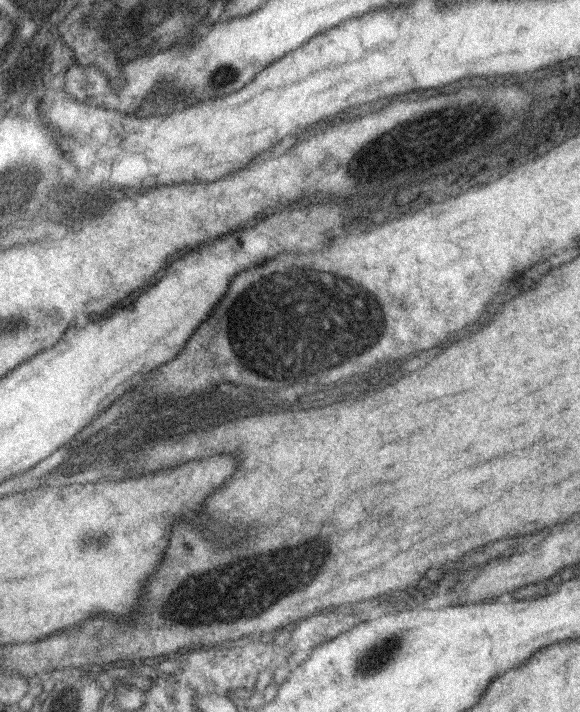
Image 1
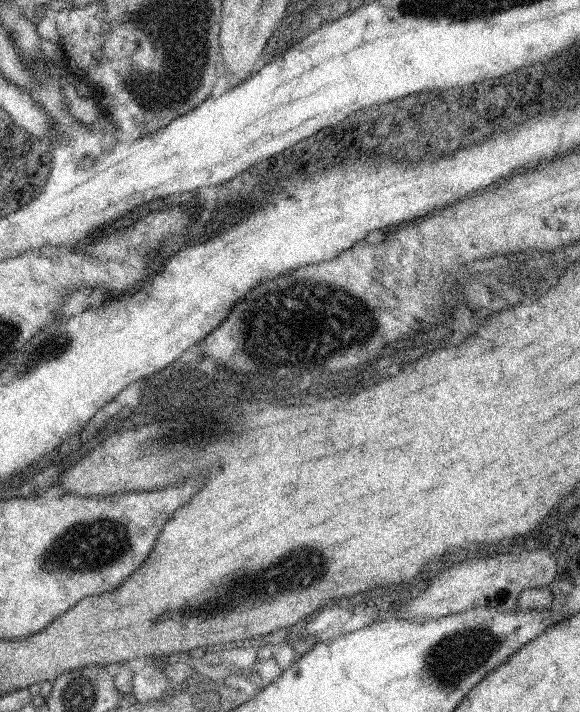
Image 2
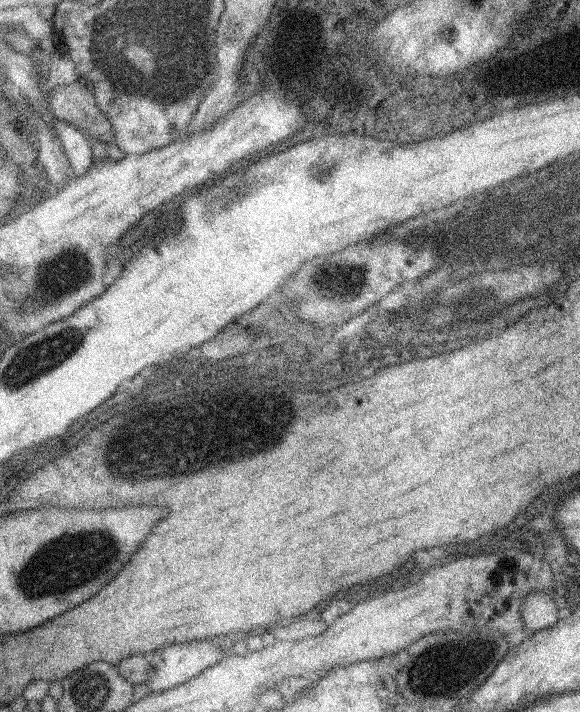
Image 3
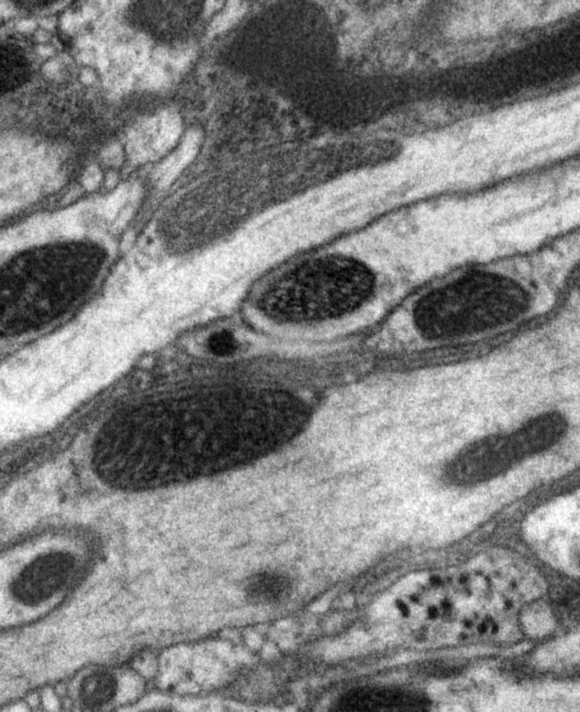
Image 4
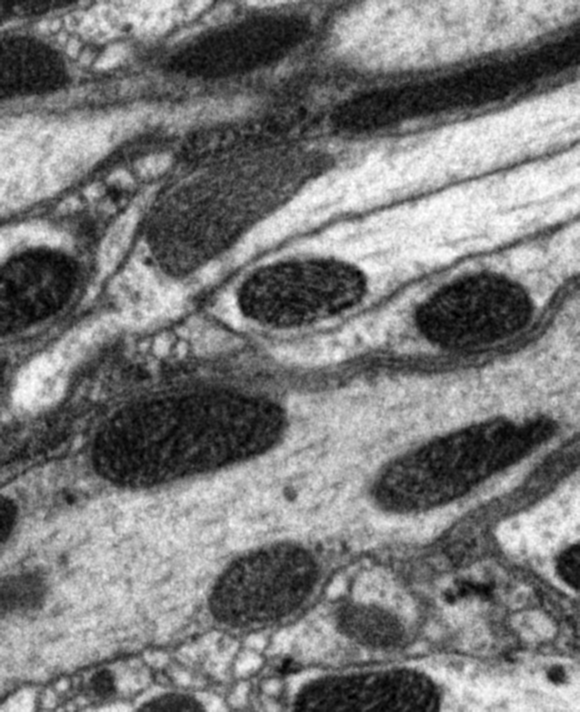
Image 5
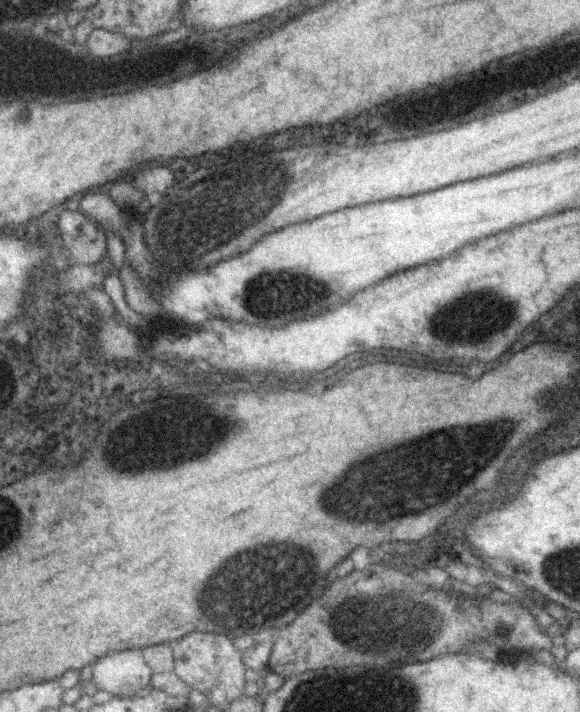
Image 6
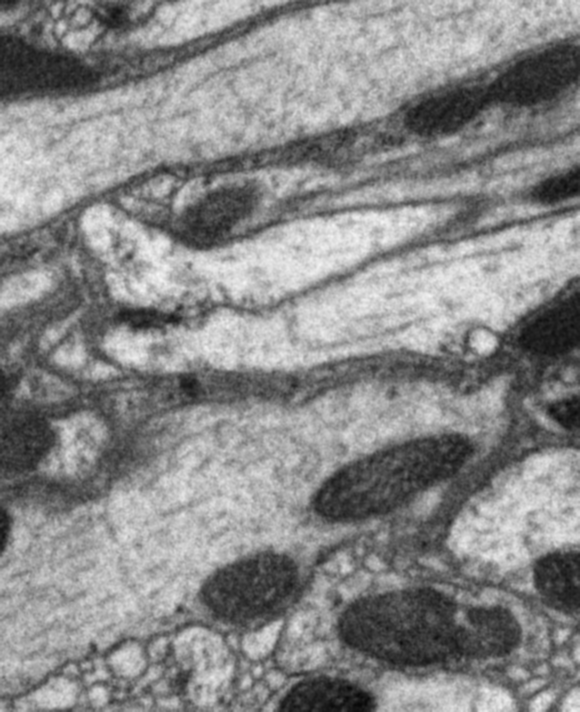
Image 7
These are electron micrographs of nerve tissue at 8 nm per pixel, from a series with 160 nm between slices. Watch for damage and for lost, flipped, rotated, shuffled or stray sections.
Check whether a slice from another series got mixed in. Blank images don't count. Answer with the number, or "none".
none

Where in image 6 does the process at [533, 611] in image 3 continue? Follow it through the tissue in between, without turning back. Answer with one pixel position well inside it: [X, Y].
[377, 617]

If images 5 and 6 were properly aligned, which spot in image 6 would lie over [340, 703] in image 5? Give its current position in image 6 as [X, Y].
[340, 703]

